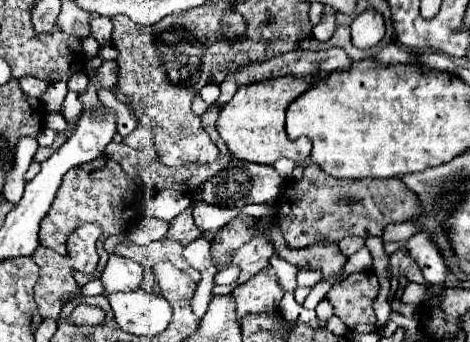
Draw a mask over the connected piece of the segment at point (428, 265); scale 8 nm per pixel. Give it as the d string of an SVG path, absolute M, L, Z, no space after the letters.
M418 233L414 235L410 241L406 243L386 243L386 253L392 255L396 249L406 247L406 251L410 251L410 255L418 261L424 279L430 285L442 285L446 275L448 275L448 267L444 261L444 255L440 253L438 245L432 241L430 233Z

